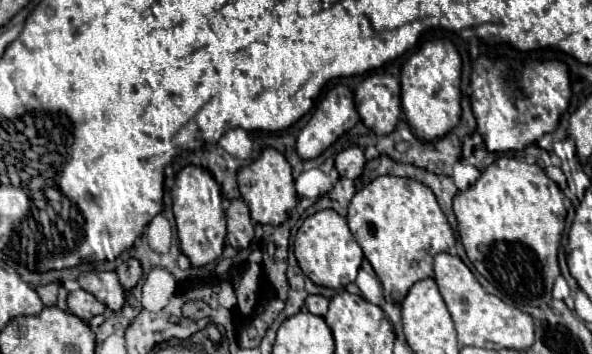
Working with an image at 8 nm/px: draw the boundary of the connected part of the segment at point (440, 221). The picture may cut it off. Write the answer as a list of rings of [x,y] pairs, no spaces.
[[[381,175],[355,193],[347,215],[349,229],[375,269],[385,299],[399,305],[413,283],[433,277],[433,257],[455,245],[455,235],[433,191],[409,177]]]

